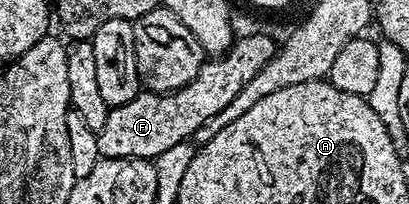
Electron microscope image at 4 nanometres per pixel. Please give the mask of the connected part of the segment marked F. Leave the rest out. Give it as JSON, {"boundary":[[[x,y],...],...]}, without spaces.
{"boundary":[[[246,34],[235,37],[230,43],[230,49],[224,54],[211,57],[203,61],[198,74],[184,88],[175,90],[173,94],[155,94],[153,92],[140,92],[131,102],[123,106],[113,107],[104,120],[104,128],[97,131],[98,135],[98,153],[104,158],[149,158],[157,160],[161,154],[168,152],[172,144],[193,139],[197,135],[198,129],[204,125],[220,108],[232,104],[232,100],[264,68],[264,64],[272,57],[276,49],[276,42],[273,42],[266,34]]]}

